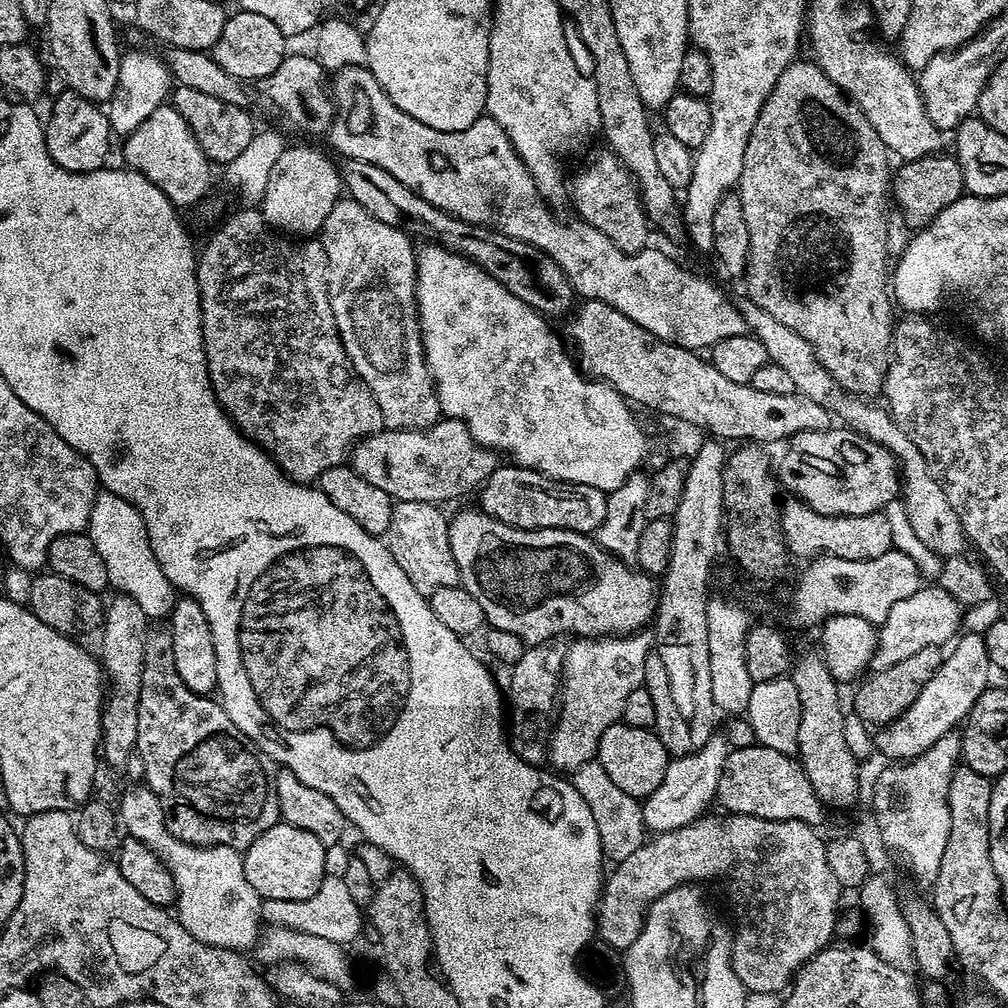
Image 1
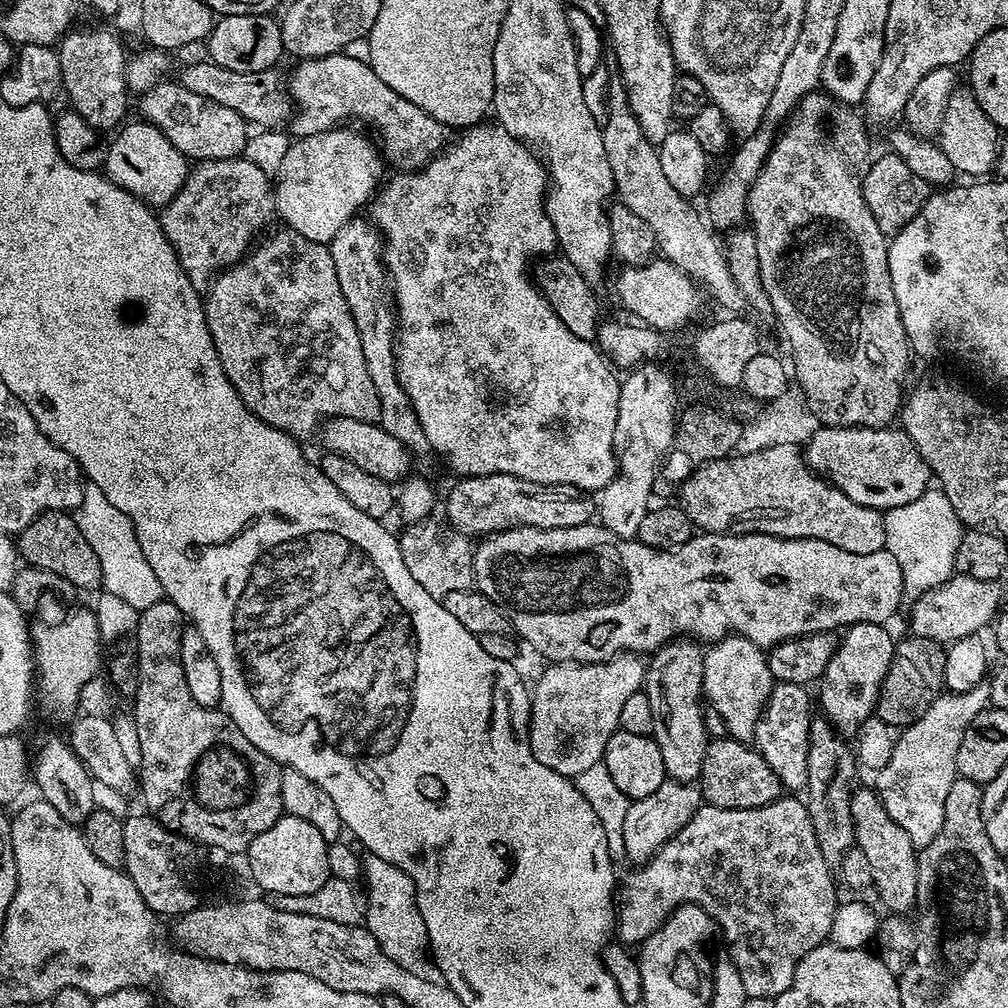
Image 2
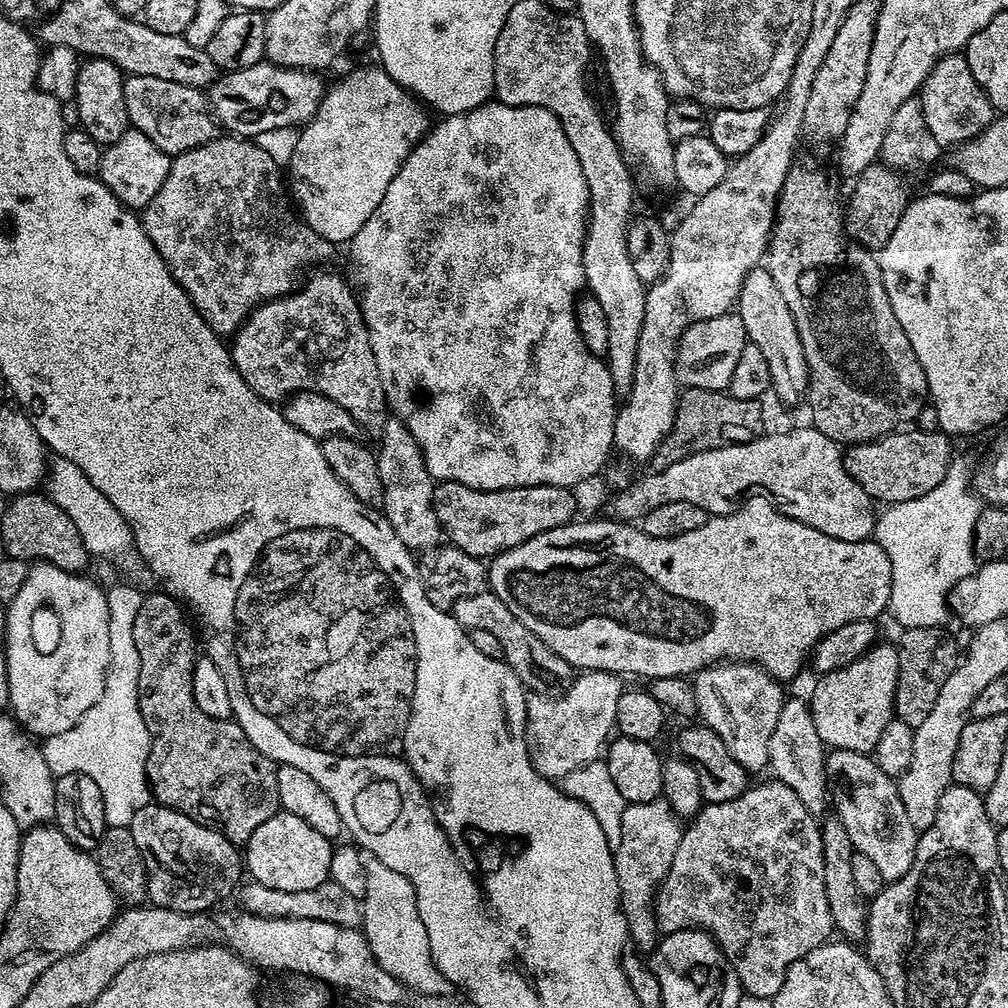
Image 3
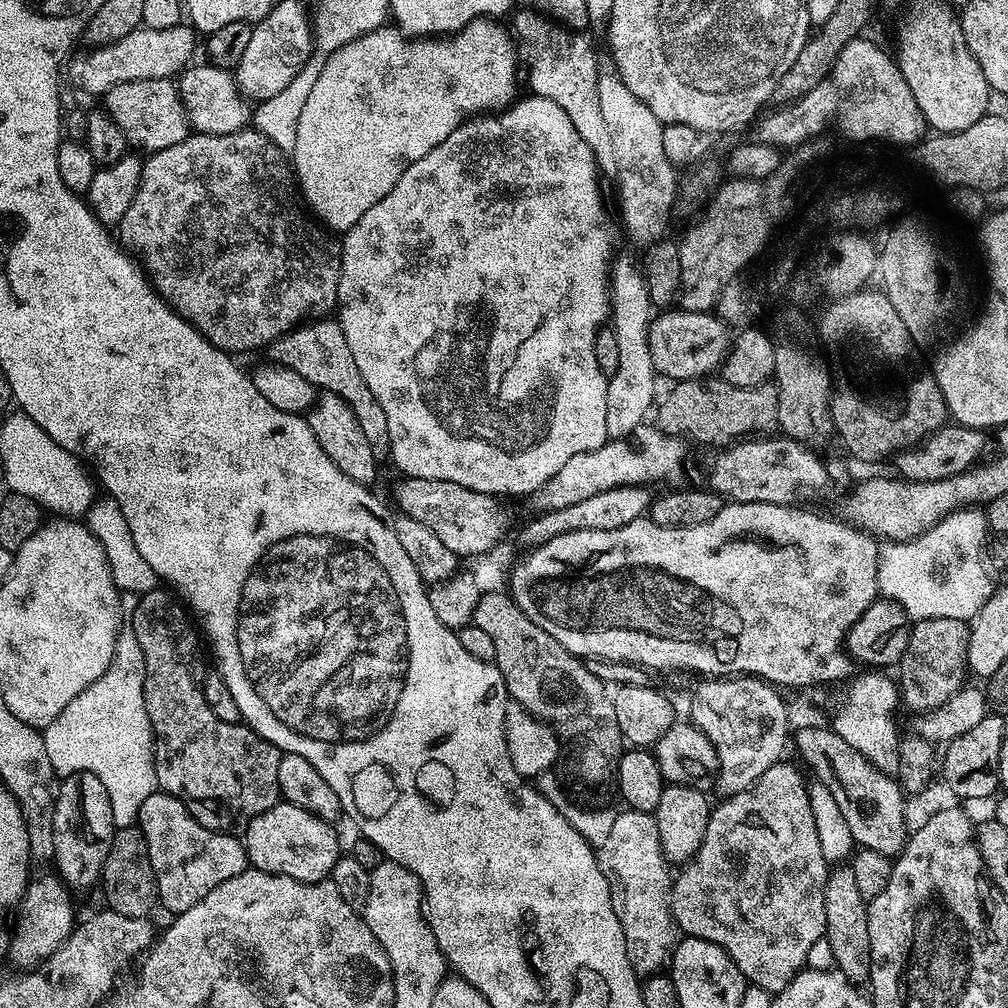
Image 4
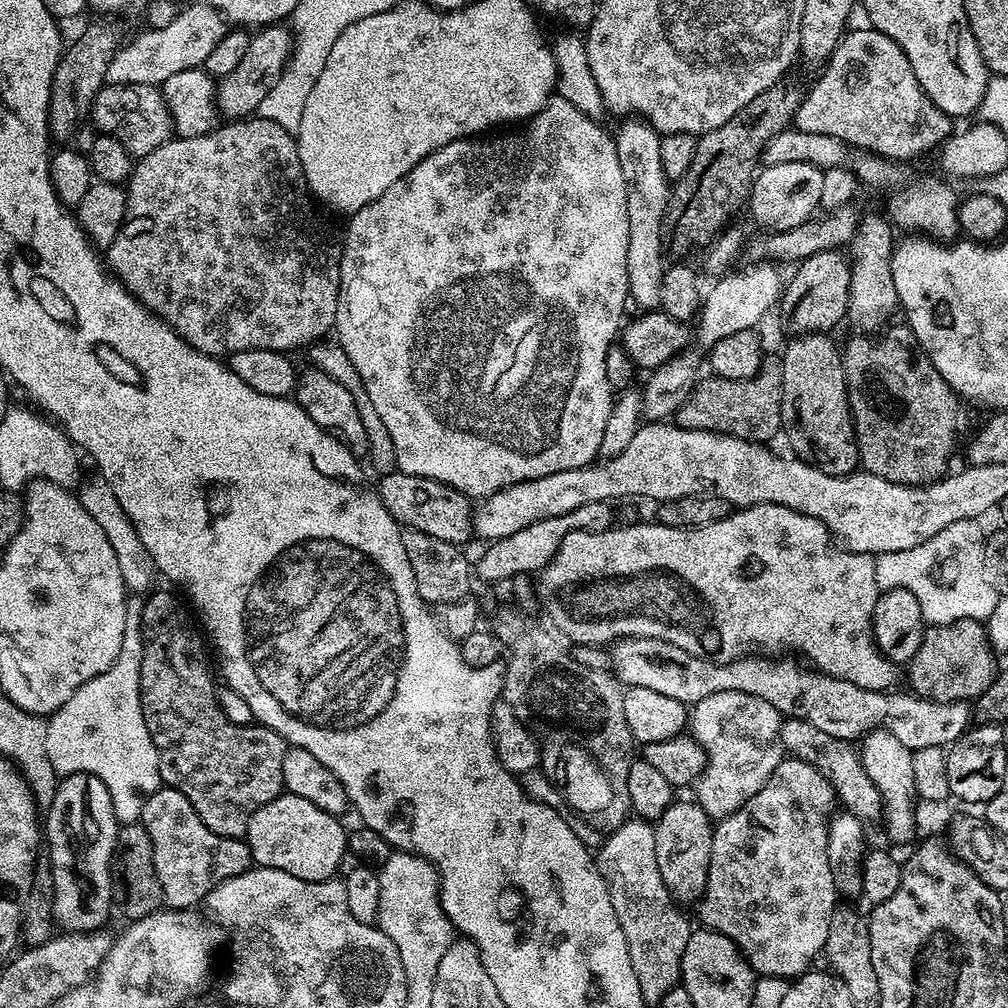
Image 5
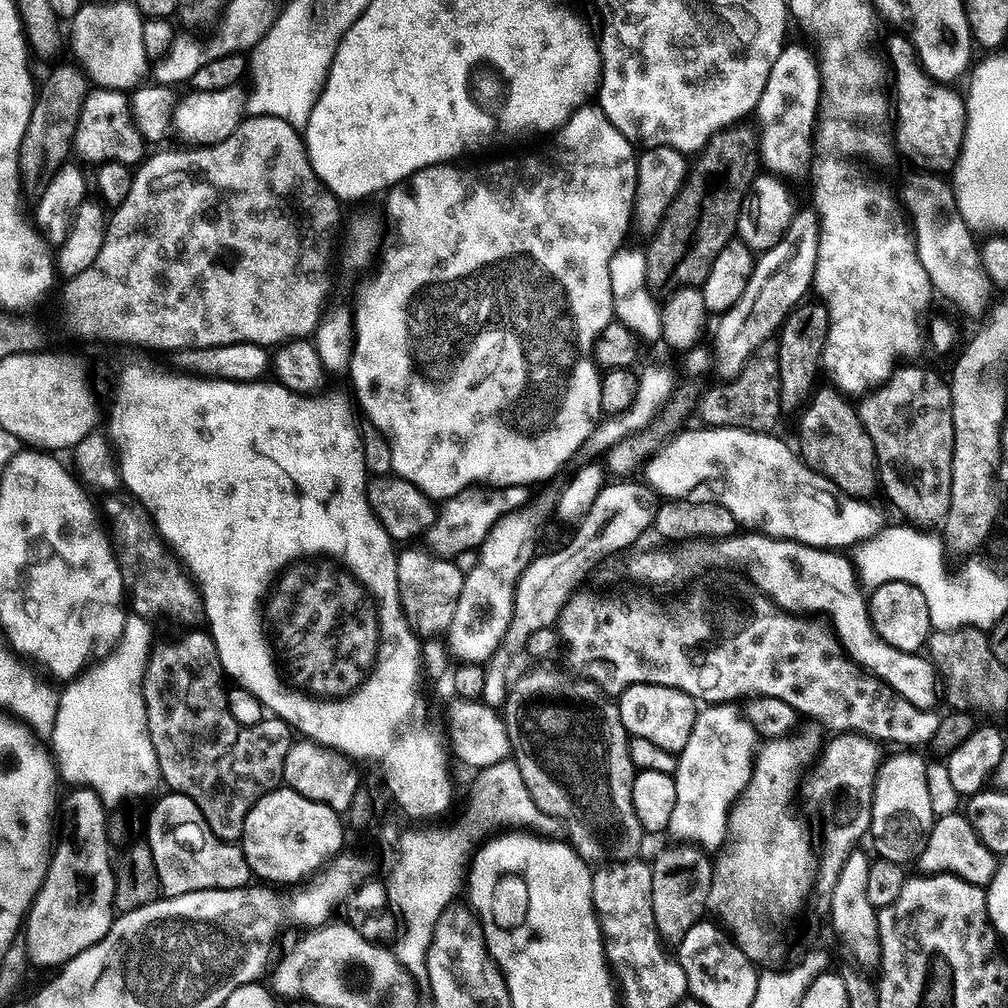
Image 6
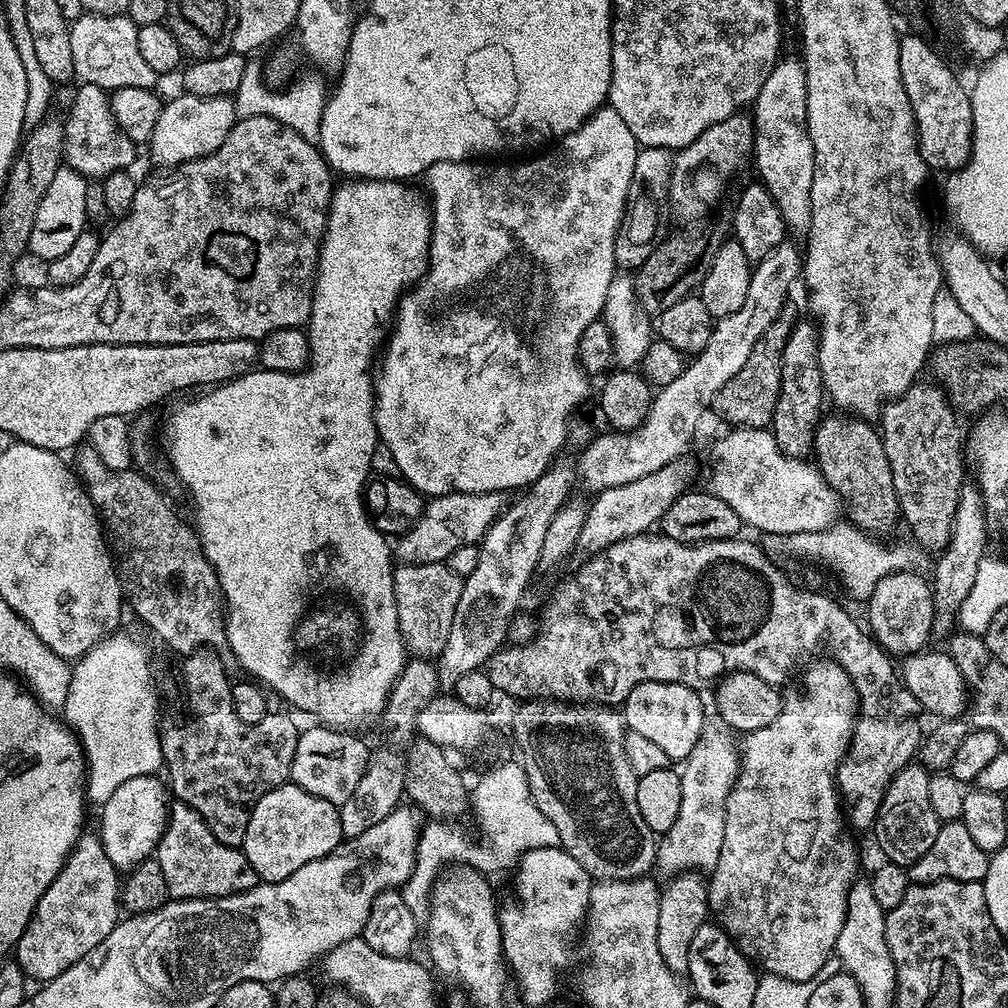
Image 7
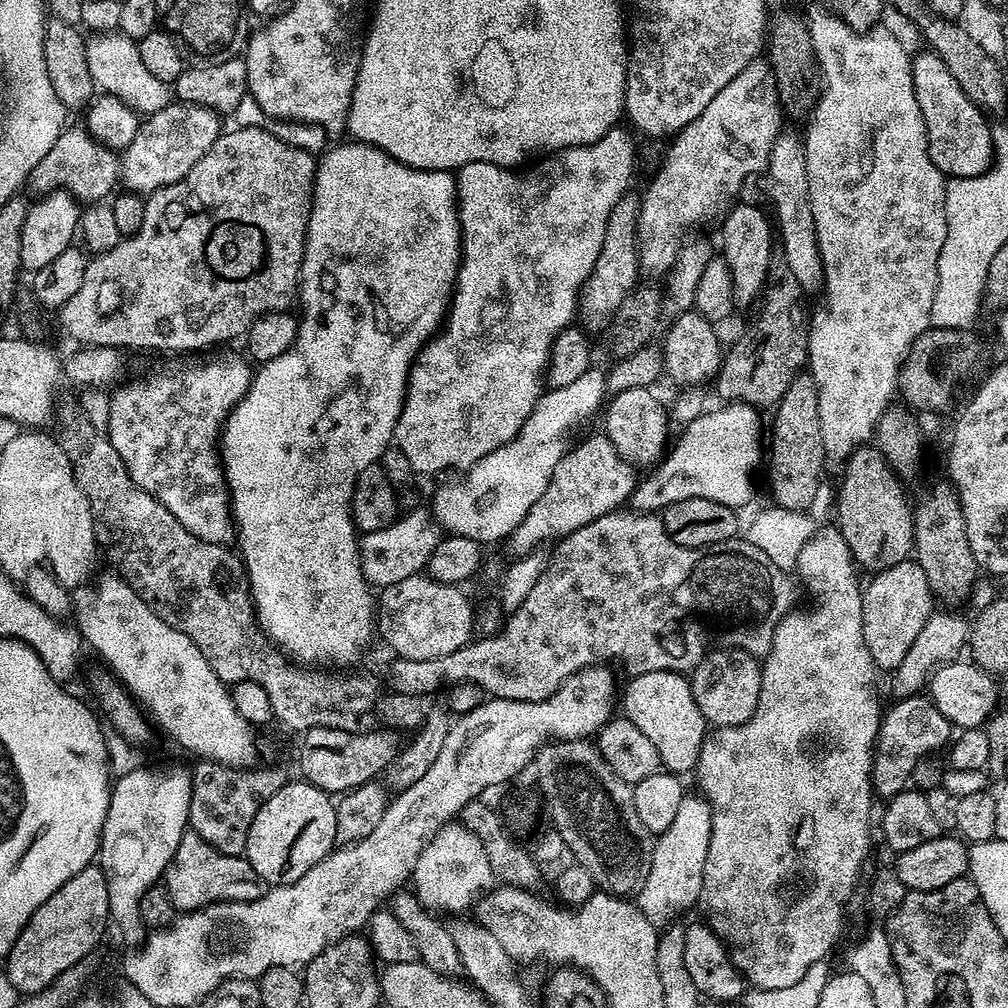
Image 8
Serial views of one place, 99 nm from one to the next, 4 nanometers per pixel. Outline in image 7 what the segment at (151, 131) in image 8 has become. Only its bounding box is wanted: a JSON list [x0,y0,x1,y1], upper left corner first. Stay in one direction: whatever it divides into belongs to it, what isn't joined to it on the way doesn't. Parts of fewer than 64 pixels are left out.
[150,94,237,169]

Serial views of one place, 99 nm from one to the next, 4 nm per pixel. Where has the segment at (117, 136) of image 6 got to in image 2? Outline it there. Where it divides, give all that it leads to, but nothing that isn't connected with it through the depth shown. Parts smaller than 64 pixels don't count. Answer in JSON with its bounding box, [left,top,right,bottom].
[139,82,249,161]

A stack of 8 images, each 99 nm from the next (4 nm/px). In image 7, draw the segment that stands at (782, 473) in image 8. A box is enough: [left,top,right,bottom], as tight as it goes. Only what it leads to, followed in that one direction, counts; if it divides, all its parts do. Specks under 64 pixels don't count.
[770,319,826,458]

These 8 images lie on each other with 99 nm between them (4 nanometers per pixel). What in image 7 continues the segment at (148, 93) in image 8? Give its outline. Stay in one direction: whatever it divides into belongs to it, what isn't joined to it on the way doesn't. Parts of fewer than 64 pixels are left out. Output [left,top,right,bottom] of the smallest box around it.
[70,12,158,90]

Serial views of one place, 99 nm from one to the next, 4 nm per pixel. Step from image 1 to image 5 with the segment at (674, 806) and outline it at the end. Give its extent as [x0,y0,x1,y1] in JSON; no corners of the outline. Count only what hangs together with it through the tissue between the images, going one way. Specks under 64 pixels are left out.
[594,818,690,1006]

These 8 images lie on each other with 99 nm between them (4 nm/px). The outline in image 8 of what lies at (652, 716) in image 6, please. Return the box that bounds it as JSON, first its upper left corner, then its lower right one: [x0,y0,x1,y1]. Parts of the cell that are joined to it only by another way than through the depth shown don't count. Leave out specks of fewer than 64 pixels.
[623,670,706,774]

